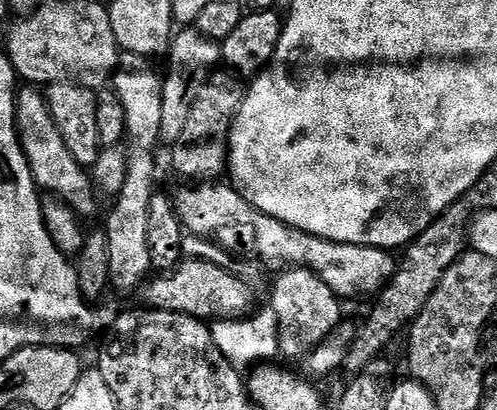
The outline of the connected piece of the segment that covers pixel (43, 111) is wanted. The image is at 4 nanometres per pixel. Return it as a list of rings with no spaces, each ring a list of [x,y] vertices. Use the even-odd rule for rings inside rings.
[[[24,89],[16,95],[16,131],[20,137],[22,152],[30,164],[33,180],[41,191],[61,198],[63,202],[69,202],[77,214],[87,216],[94,213],[98,195],[89,171],[80,166],[78,160],[74,160],[74,156],[70,156],[66,140],[62,140],[62,132],[58,132],[54,116],[50,116],[47,97],[39,89]]]

